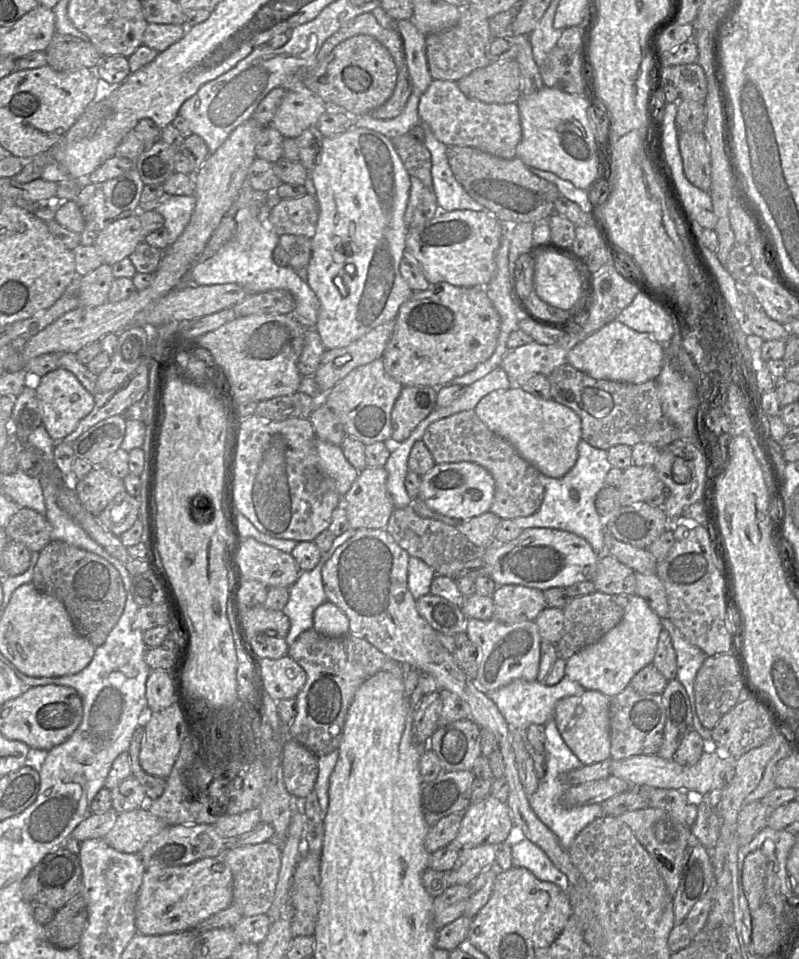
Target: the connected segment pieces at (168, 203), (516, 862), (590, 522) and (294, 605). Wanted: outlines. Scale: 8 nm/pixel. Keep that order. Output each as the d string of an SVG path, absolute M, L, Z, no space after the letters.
M169 195L164 197L156 211L164 218L164 227L169 234L169 245L173 244L188 225L196 204L196 197Z
M524 839L511 847L513 866L525 867L538 879L555 883L562 891L568 893L568 877L553 864L539 846Z
M581 440L578 444L578 459L574 467L562 478L550 478L540 473L540 480L544 485L543 502L537 512L527 517L514 518L514 523L521 529L549 528L568 531L584 538L598 555L605 553L605 518L602 518L595 507L597 493L606 486L605 478L613 466L607 459L607 451L590 446Z
M350 528L335 537L330 549L322 554L315 568L310 571L301 571L297 581L289 587L289 599L282 610L290 620L290 629L285 637L288 646L302 632L313 628L315 609L328 600L324 591L322 568L335 550L349 540L355 532L355 529Z

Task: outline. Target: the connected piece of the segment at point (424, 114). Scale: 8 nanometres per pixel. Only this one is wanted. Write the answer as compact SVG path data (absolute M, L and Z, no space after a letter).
M432 80L427 90L420 96L418 114L420 121L426 123L437 140L446 146L473 147L504 159L516 157L516 146L522 137L519 110L516 103L484 103L465 96L455 81Z

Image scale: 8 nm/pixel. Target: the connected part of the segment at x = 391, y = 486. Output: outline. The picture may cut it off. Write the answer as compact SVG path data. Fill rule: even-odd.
M430 414L419 423L408 439L392 447L384 468L387 471L387 490L391 495L395 508L403 508L412 505L412 498L405 487L405 477L409 471L408 459L413 445L422 440L426 429L432 424L428 419Z

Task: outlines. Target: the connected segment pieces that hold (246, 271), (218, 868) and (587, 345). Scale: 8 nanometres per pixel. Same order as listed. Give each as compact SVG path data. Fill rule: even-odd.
M267 204L261 206L258 219L260 220L257 237L251 246L238 244L235 240L229 240L215 255L204 260L196 261L188 271L188 283L195 285L218 285L235 283L243 287L248 294L256 294L270 290L287 290L295 298L294 315L306 327L315 327L319 299L310 288L307 282L303 281L296 273L296 270L288 267L278 266L273 260L273 251L279 245L277 235L269 222L269 214L272 208Z
M223 856L203 858L191 864L146 869L135 905L135 926L142 935L165 935L194 929L202 921L232 905L233 877Z
M614 320L577 344L567 355L567 363L597 380L642 384L655 380L663 366L664 346L647 333L639 333Z

